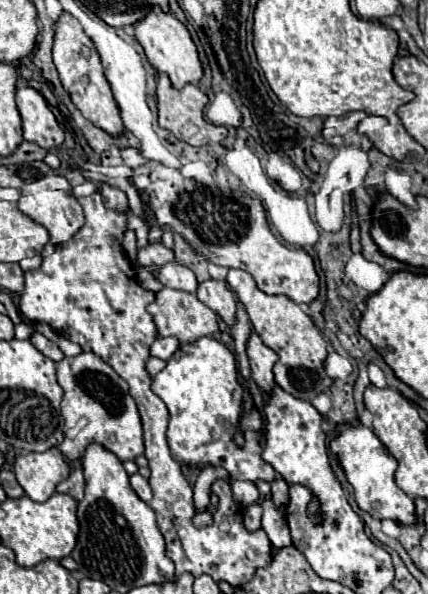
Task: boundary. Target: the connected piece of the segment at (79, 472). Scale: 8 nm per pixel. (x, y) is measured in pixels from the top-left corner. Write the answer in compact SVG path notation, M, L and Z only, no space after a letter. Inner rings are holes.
M75 467L71 475L57 485L57 493L67 493L75 501L81 501L83 499L83 469Z

